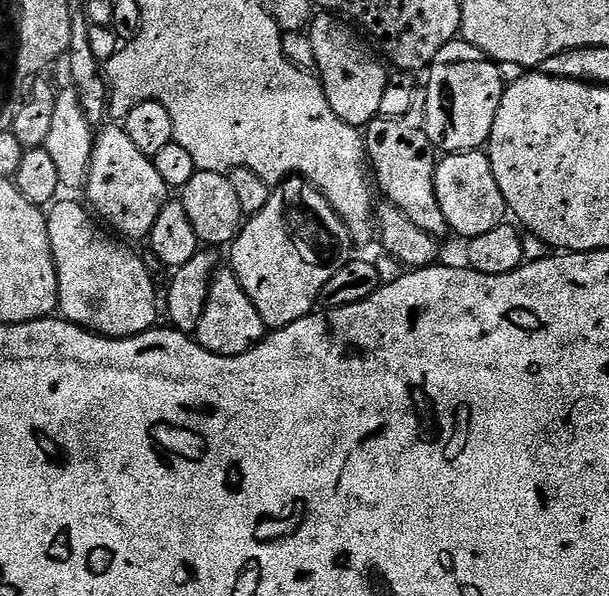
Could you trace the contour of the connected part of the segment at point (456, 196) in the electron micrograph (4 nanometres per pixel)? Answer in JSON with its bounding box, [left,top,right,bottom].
[435,151,508,239]

